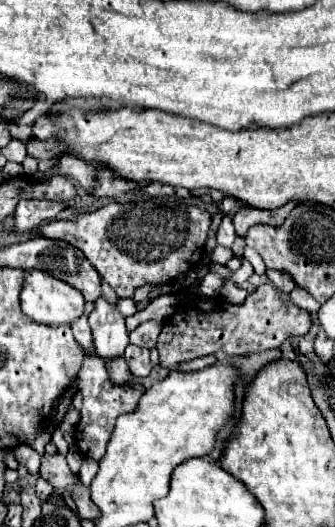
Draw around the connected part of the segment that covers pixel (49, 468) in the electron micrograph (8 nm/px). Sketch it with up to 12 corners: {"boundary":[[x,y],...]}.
{"boundary":[[62,454],[42,456],[40,476],[58,492],[74,492],[80,476]]}

